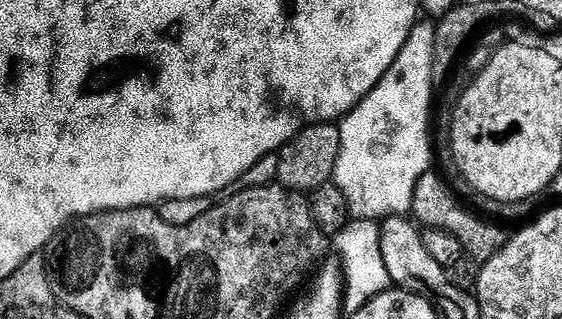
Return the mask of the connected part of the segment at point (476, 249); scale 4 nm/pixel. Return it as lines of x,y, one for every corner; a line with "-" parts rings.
434,170
427,172
418,183
412,209
413,219
426,228
435,228
454,235
461,242
463,253
467,257
471,256
469,258
471,261
480,266
486,264
497,252
504,250
508,232
502,228
497,228
494,224
489,224
490,220
483,218
477,211
475,211
476,213
469,212
462,205
465,203
456,195
455,189
450,184
446,185
436,172

